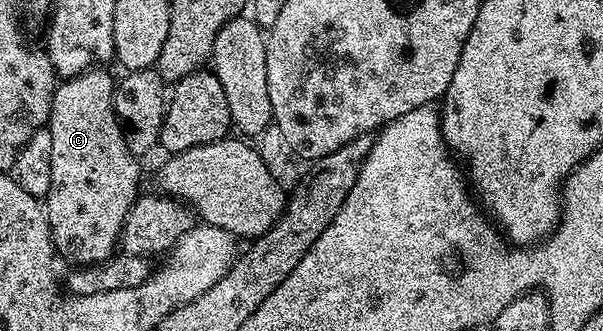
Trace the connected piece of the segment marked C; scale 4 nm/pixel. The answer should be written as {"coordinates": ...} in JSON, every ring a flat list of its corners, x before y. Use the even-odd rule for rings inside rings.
{"coordinates":[[95,67,93,69,85,69,83,73,75,77,65,78,65,80,55,88,52,107,50,108,48,128,52,135,52,187,48,187,48,195,44,199,44,208,46,211,46,221,50,224,50,238,54,240,55,254,57,254,61,260,63,257,64,260,71,261,69,264,74,267,109,261,111,257,115,256,116,250,120,245,124,219,128,215,128,211,131,207,134,206,134,202,137,201,140,196,138,180,142,177,142,169,138,166,139,158,131,153,128,147,123,122,119,121,116,111,114,110,115,78,110,78,109,75,105,73,106,71,105,68]]}

